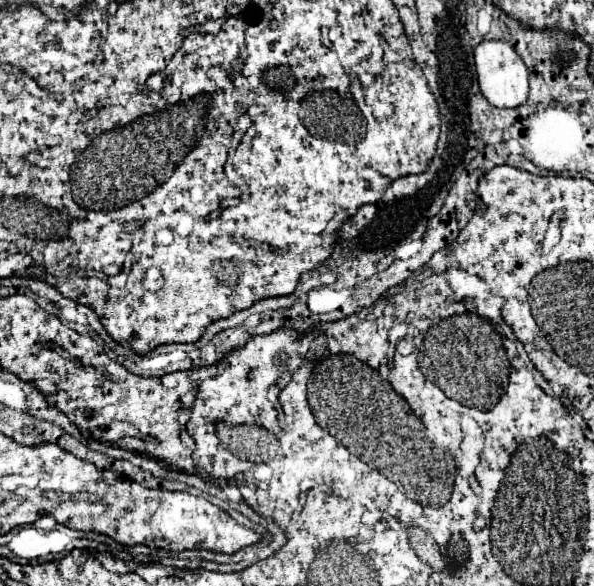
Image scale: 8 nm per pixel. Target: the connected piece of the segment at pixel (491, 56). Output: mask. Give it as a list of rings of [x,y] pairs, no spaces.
[[[482,41],[474,49],[478,85],[494,107],[520,107],[528,99],[528,69],[520,55],[504,41]]]

